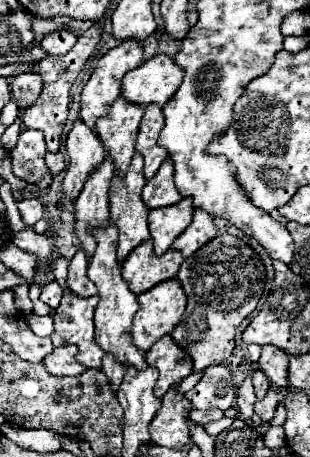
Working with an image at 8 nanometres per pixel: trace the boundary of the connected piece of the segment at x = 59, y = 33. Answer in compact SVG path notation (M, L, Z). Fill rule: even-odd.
M56 30L52 34L46 34L44 40L40 42L40 46L48 54L66 54L76 44L76 40L78 40L78 36L72 34L72 30Z

